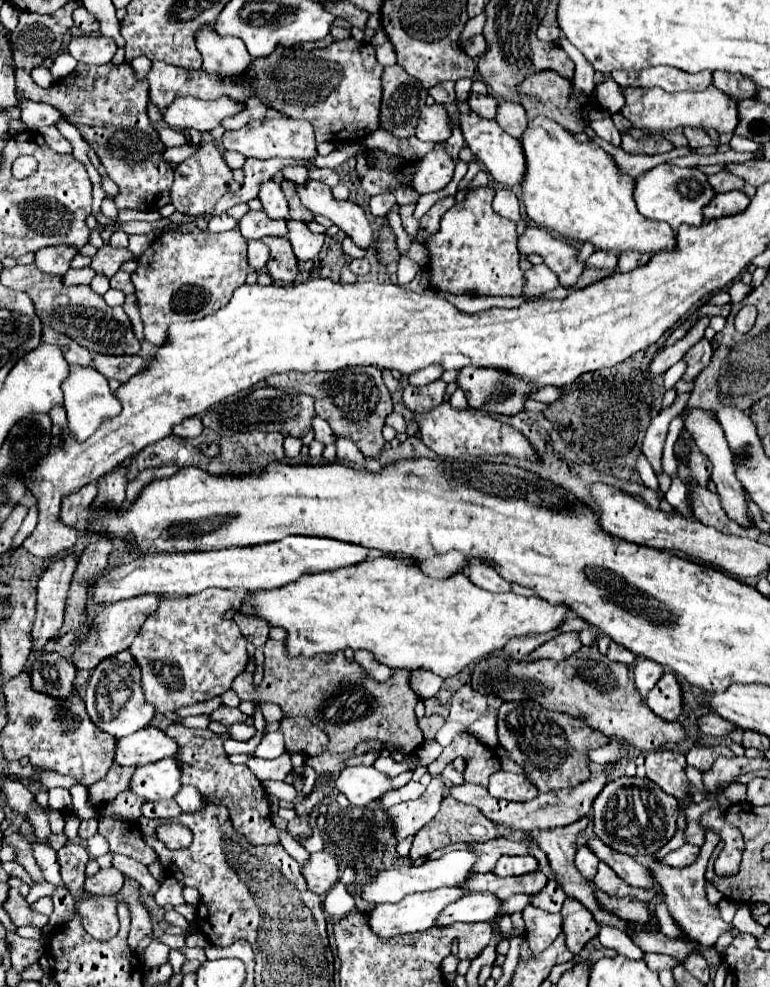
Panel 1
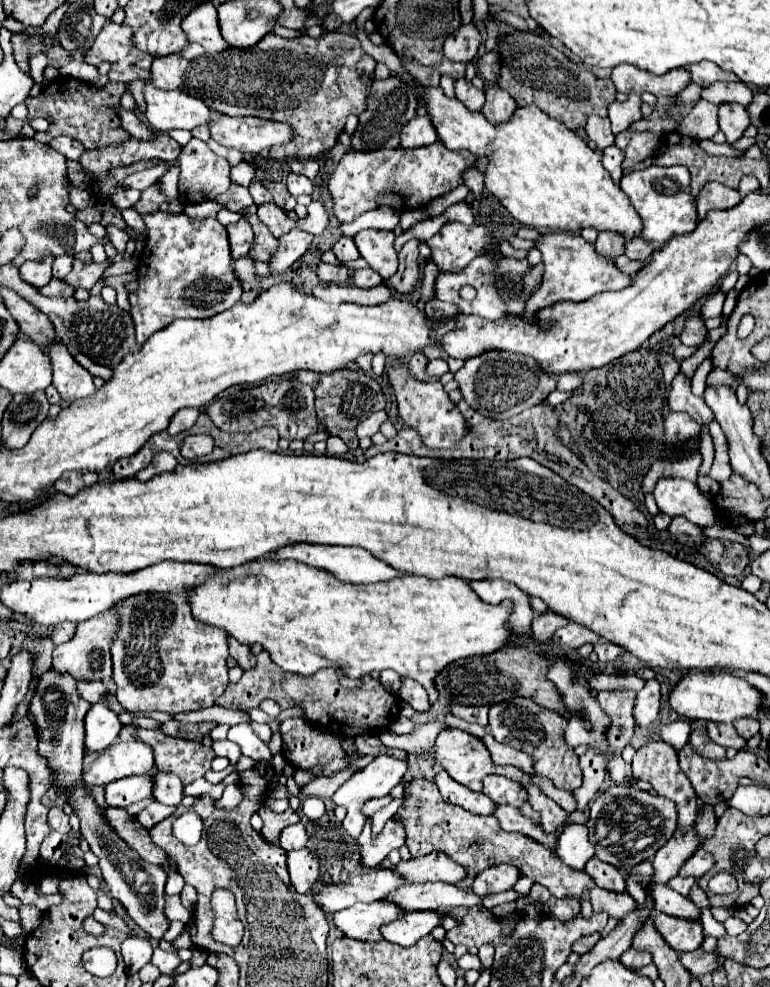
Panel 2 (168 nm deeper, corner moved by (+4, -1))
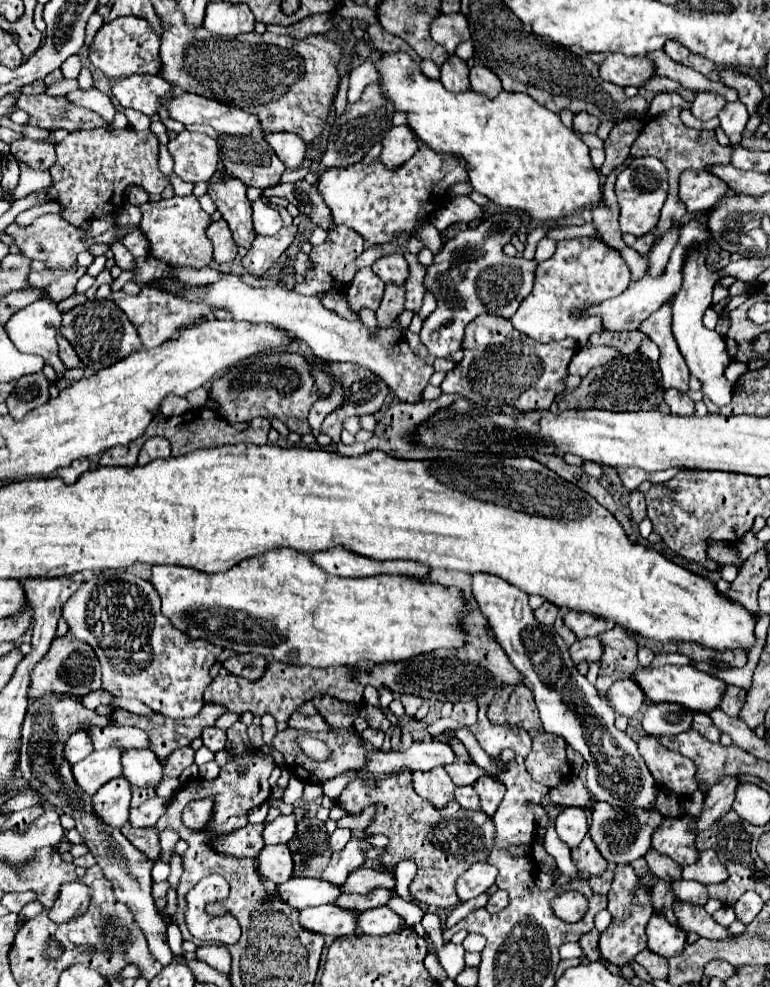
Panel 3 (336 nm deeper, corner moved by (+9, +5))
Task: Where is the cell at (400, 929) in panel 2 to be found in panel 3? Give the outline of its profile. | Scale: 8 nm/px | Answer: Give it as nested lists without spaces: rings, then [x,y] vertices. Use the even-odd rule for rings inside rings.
[[[376,907],[362,911],[360,917],[356,917],[356,933],[360,935],[390,935],[398,933],[404,927],[404,919],[398,917],[388,907]]]

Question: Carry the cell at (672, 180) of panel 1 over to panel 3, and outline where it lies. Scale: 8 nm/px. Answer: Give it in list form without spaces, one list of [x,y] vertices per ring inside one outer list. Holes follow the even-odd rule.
[[[640,157],[632,159],[628,167],[624,167],[616,179],[616,197],[620,205],[620,231],[630,235],[646,235],[650,229],[656,227],[660,219],[660,209],[666,201],[668,193],[668,171],[662,165],[662,161],[656,161],[656,157]]]

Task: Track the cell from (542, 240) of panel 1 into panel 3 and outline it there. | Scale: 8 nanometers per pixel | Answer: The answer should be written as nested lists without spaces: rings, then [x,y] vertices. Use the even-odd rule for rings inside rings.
[[[590,237],[558,241],[556,253],[548,261],[538,263],[534,289],[522,301],[520,309],[510,321],[515,329],[540,343],[572,337],[578,345],[586,345],[588,337],[600,331],[600,319],[572,319],[572,311],[586,309],[610,297],[616,297],[628,285],[630,271],[616,249]]]

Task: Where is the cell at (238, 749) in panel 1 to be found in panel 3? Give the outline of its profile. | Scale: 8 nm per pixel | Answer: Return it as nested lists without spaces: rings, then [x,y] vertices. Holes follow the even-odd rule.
[[[216,725],[202,729],[202,735],[200,735],[200,737],[202,737],[204,745],[206,745],[210,751],[214,751],[214,753],[226,747],[226,731],[218,729]]]

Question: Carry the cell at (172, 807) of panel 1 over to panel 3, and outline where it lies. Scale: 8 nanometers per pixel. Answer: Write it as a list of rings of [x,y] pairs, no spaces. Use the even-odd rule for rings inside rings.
[[[152,797],[142,803],[138,809],[130,809],[130,823],[132,827],[154,827],[156,821],[164,815],[168,801],[162,797]]]

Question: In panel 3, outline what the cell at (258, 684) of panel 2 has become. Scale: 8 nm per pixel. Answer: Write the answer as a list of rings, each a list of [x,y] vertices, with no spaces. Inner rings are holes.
[[[272,661],[268,665],[266,673],[262,675],[262,679],[258,679],[256,683],[250,683],[244,677],[236,677],[236,675],[216,677],[212,681],[212,685],[208,685],[208,689],[204,691],[204,701],[206,703],[220,703],[236,715],[242,715],[242,713],[250,711],[252,715],[262,717],[262,715],[270,713],[276,721],[288,721],[292,711],[298,709],[302,703],[306,703],[312,695],[332,695],[340,701],[360,703],[364,687],[360,683],[358,683],[358,689],[342,685],[342,683],[348,683],[348,681],[354,681],[350,667],[314,669],[314,667],[296,667],[296,665]]]

